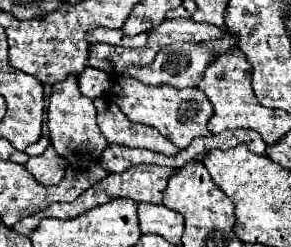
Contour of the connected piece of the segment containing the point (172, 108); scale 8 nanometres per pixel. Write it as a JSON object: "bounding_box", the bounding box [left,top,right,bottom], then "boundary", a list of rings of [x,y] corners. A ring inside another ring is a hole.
{"bounding_box":[108,75,214,149],"boundary":[[[120,75],[114,79],[108,99],[114,101],[132,123],[144,123],[158,129],[166,139],[170,139],[178,149],[186,149],[194,137],[210,135],[208,119],[214,109],[208,97],[200,89],[176,89],[170,85],[144,85],[132,77]]]}

